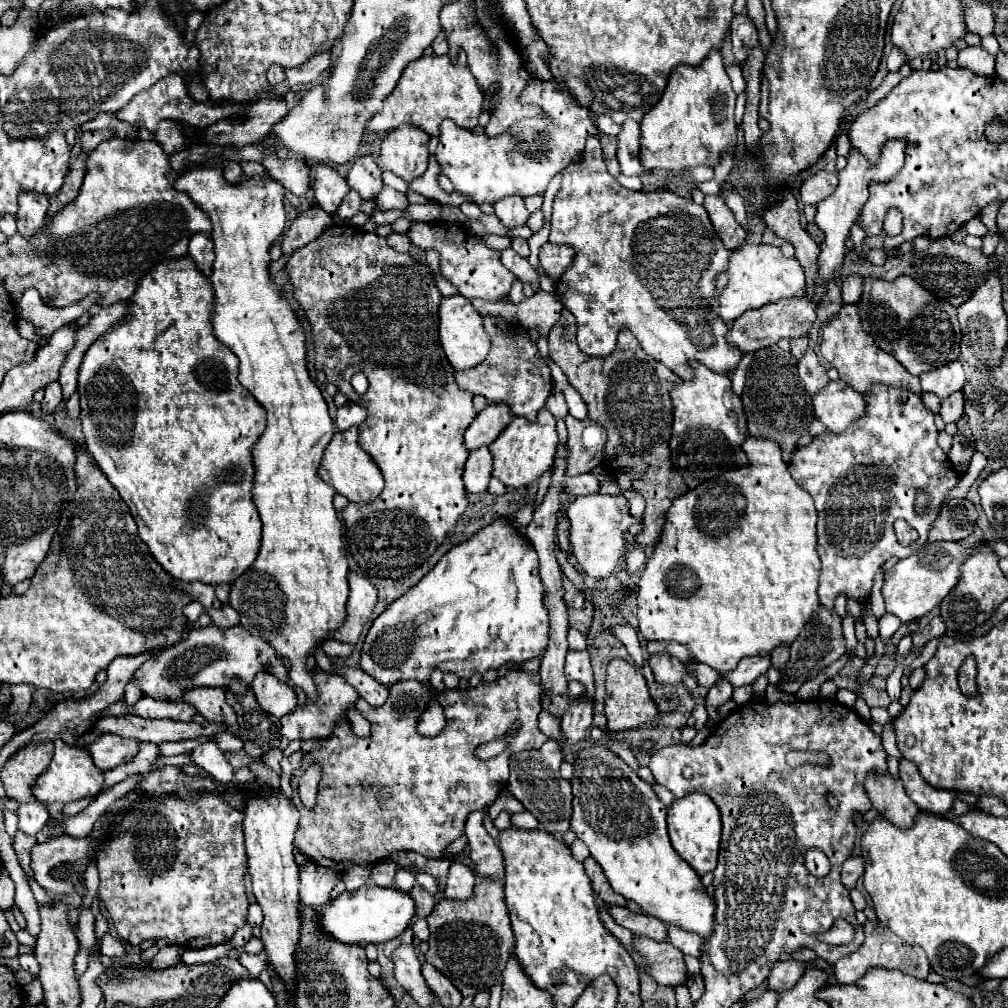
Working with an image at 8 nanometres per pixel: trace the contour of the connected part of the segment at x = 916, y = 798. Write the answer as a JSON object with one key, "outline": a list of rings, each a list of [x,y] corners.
{"outline":[[[902,758],[900,760],[900,778],[904,782],[904,788],[908,792],[908,796],[912,798],[912,802],[930,814],[936,816],[950,816],[956,794],[948,792],[948,790],[938,790],[932,788],[918,772],[918,768],[914,766],[914,762]]]}

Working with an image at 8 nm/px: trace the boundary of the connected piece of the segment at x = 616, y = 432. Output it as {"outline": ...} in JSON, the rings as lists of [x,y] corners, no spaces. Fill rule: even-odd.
{"outline":[[[566,308],[562,310],[558,322],[550,328],[548,350],[550,358],[562,368],[562,372],[568,376],[568,382],[586,402],[588,418],[602,424],[608,432],[604,450],[608,460],[602,464],[604,470],[612,478],[616,478],[620,470],[630,472],[632,488],[644,496],[644,532],[636,536],[636,542],[640,548],[654,548],[654,544],[660,542],[660,532],[664,530],[666,512],[672,506],[672,500],[688,492],[688,486],[670,462],[668,444],[674,422],[670,392],[682,382],[680,376],[648,356],[628,328],[620,328],[618,344],[612,354],[600,358],[586,356],[576,344],[576,320]],[[620,456],[626,460],[616,460]]]}

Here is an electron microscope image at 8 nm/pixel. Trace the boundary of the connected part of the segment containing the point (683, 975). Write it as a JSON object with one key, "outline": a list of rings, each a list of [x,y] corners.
{"outline":[[[636,938],[636,950],[644,952],[650,964],[650,976],[658,984],[684,986],[688,982],[688,970],[684,962],[684,952],[680,952],[670,942],[656,942],[648,938]]]}

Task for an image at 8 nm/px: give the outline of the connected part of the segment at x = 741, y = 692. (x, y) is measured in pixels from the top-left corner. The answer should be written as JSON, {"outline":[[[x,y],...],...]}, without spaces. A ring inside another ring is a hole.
{"outline":[[[749,685],[740,688],[734,688],[732,699],[738,704],[738,706],[743,706],[747,704],[753,697],[752,686]]]}

